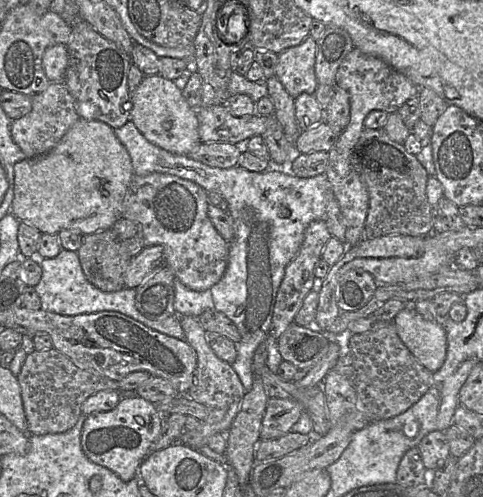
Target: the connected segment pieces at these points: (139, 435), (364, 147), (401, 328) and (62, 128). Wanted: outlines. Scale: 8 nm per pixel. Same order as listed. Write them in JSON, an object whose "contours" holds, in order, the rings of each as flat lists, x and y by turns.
{"contours":[[[135,394,124,396,110,411,89,414,81,432,81,448,86,457,112,472,123,481,138,477,141,462,149,454,161,430,161,411,150,401]],[[365,128,353,150,353,158,354,167,369,194,365,238,386,235,426,236,433,232,432,206,426,196,429,175,415,155,392,140,383,128]],[[407,306,392,322,402,342,425,368,434,373,443,366,447,333,437,320,427,320,414,307]],[[53,82,37,94,32,95,32,109,25,116,11,123,11,136,26,158,41,156,53,149,79,119,72,95,63,82]]]}

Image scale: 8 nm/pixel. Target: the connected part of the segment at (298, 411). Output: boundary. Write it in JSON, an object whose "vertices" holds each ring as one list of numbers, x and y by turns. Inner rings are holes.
{"vertices":[[269,398,262,420,260,439,269,440,287,434,298,422,303,411,303,405,297,400]]}

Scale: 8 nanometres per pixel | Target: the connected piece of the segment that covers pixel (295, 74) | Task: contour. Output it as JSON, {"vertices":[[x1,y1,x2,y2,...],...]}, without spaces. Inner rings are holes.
{"vertices":[[308,37,301,44,288,48,278,54,275,76,284,86,289,95,294,99,302,93,314,95,319,85,315,74,316,50,316,40]]}

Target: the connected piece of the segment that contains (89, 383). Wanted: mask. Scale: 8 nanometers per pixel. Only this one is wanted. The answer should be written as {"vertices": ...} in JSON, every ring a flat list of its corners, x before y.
{"vertices":[[50,347,27,354,17,379,21,388,27,433,45,435,63,433,75,425,82,413,82,404,101,390,118,391,118,382,87,369,79,368,64,353]]}

